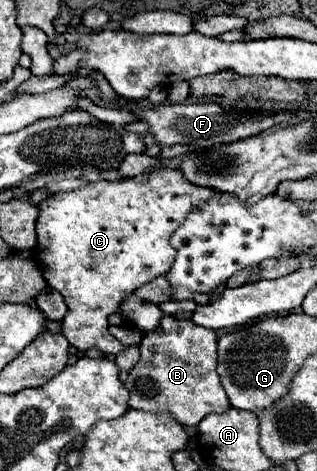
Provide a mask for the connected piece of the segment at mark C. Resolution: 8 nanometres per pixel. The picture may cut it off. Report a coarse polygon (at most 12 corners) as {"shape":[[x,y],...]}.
{"shape":[[158,168],[38,204],[30,250],[62,334],[104,356],[108,316],[168,272],[214,194]]}

